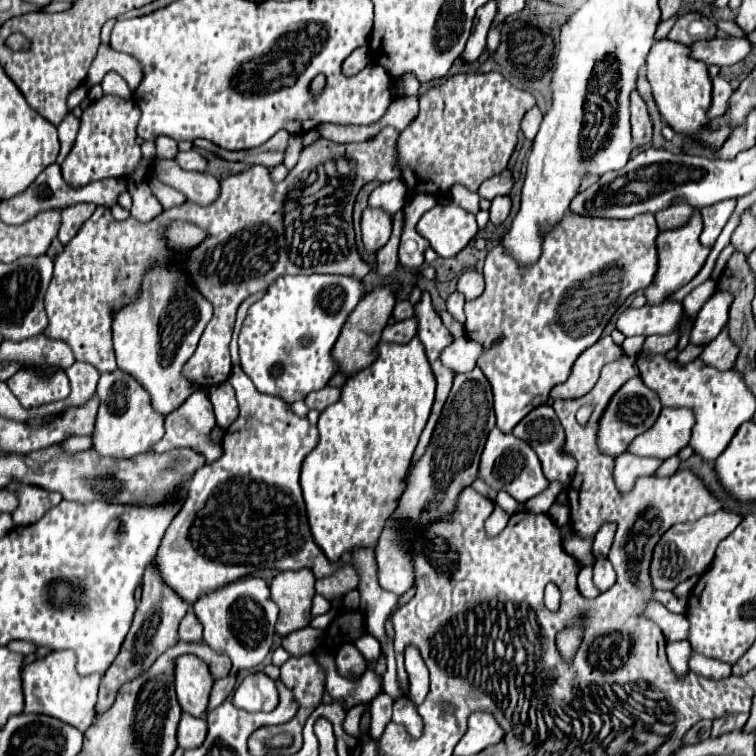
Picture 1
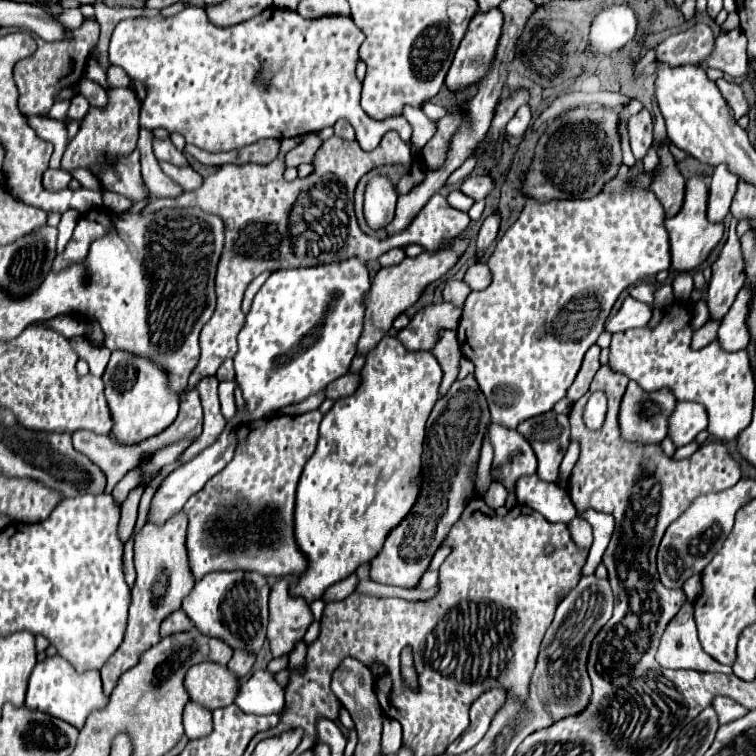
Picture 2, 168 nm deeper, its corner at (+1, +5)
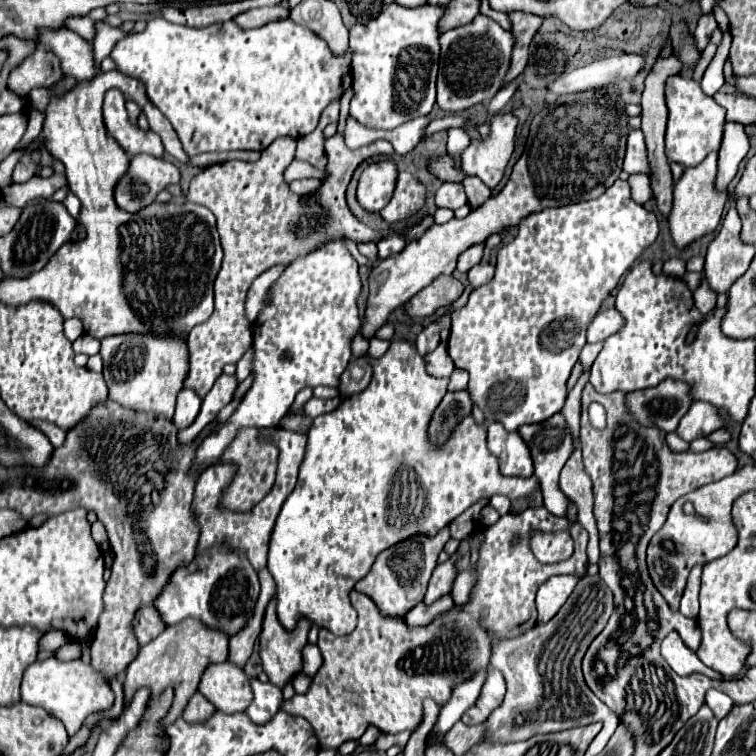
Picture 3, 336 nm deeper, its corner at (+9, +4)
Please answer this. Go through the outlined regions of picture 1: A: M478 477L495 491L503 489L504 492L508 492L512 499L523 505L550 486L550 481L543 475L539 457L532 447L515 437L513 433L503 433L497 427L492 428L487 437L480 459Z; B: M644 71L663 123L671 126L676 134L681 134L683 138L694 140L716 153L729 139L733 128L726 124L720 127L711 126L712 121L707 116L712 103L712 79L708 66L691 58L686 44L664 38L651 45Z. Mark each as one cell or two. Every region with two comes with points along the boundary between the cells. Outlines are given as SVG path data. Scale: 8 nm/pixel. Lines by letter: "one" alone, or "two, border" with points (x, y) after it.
A: one
B: one

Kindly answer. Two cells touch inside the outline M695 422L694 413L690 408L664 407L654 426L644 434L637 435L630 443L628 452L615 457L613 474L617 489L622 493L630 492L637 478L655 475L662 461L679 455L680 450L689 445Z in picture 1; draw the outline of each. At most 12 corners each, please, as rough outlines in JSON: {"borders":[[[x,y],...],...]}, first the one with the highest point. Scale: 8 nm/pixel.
{"borders":[[[666,406],[628,451],[665,461],[688,447],[690,408]],[[626,452],[615,457],[614,479],[622,493],[637,478],[655,475],[662,461]]]}

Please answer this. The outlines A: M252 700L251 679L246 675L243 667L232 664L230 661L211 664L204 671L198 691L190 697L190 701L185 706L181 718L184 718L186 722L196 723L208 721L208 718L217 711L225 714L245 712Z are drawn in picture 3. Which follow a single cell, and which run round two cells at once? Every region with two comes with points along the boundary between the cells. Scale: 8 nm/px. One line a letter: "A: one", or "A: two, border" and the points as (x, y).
A: two, border (198, 691), (208, 700), (217, 710)

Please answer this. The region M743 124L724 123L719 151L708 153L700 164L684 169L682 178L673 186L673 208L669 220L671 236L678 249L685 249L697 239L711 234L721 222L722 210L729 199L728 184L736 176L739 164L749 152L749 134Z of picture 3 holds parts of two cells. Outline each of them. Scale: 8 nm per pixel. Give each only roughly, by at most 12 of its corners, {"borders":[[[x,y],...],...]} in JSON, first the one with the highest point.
{"borders":[[[724,123],[716,186],[727,189],[749,152],[743,124]],[[719,151],[684,169],[669,220],[678,249],[711,234],[729,199]]]}

